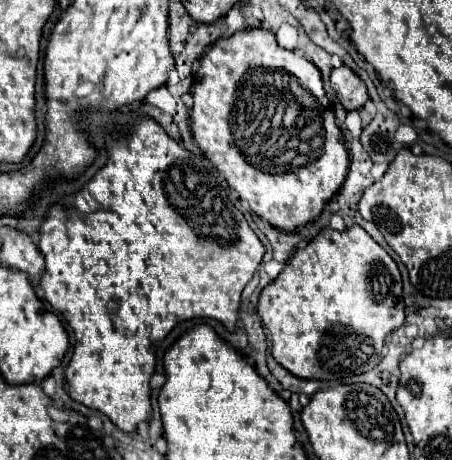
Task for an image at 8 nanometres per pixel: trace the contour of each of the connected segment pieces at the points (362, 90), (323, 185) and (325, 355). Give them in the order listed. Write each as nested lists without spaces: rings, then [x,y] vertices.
[[[347,66],[331,72],[331,86],[345,110],[359,110],[369,100],[365,82]]]
[[[263,28],[257,30],[239,30],[235,32],[231,38],[221,38],[217,40],[217,44],[213,48],[209,48],[209,52],[205,52],[205,58],[201,58],[201,66],[199,66],[199,82],[193,88],[193,110],[191,110],[191,118],[193,118],[193,138],[197,140],[199,148],[203,150],[203,154],[213,162],[213,166],[225,176],[225,180],[229,182],[229,186],[239,194],[241,200],[245,200],[249,204],[249,208],[263,220],[267,220],[273,228],[283,230],[283,232],[295,232],[299,226],[305,226],[307,222],[313,222],[323,206],[337,194],[339,186],[343,184],[345,176],[347,176],[347,168],[349,168],[349,156],[345,150],[345,138],[341,134],[341,130],[335,124],[335,114],[333,108],[325,96],[323,90],[323,82],[321,82],[321,72],[317,72],[317,66],[311,64],[309,60],[305,60],[299,54],[293,54],[293,50],[281,48],[275,40],[275,34]]]
[[[361,226],[343,232],[325,228],[299,250],[271,286],[265,286],[257,312],[271,332],[271,354],[287,372],[305,380],[339,380],[373,370],[381,362],[387,334],[403,326],[405,304],[395,260]]]

